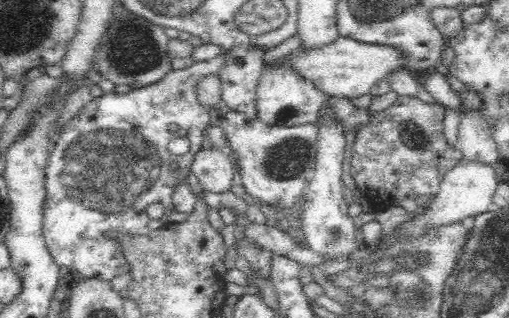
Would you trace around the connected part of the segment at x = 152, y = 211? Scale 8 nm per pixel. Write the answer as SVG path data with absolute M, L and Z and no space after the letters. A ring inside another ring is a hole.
M224 54L218 55L212 60L194 62L186 68L172 70L166 74L162 80L142 88L135 88L123 94L112 91L104 93L100 97L94 97L86 104L86 106L82 107L80 113L75 115L75 118L72 118L62 128L49 150L46 167L42 170L44 174L43 190L45 191L45 200L42 202L43 237L45 238L46 247L48 248L54 263L58 267L64 266L69 269L74 269L83 279L100 279L102 281L111 281L115 276L124 274L125 272L131 272L132 265L126 261L124 254L117 244L108 239L108 237L104 235L104 232L108 232L108 230L117 230L118 232L125 232L126 234L144 236L169 222L168 216L174 211L174 192L180 188L182 182L185 182L186 176L191 172L191 166L196 154L198 154L200 149L204 148L208 138L208 128L212 128L212 125L216 124L216 121L211 114L207 113L207 110L198 104L194 86L196 86L196 80L202 78L204 74L218 74L222 62L224 62ZM179 137L183 137L190 141L190 150L186 154L182 154L182 156L172 154L167 148L173 139ZM173 162L179 164L179 167L174 171L170 169L170 164Z

